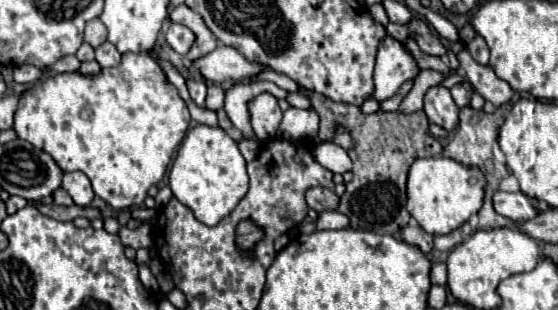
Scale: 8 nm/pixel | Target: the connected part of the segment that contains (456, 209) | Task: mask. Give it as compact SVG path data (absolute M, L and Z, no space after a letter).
M449 157L415 159L407 181L407 209L431 235L445 235L461 227L483 205L485 177L477 167L461 165Z

